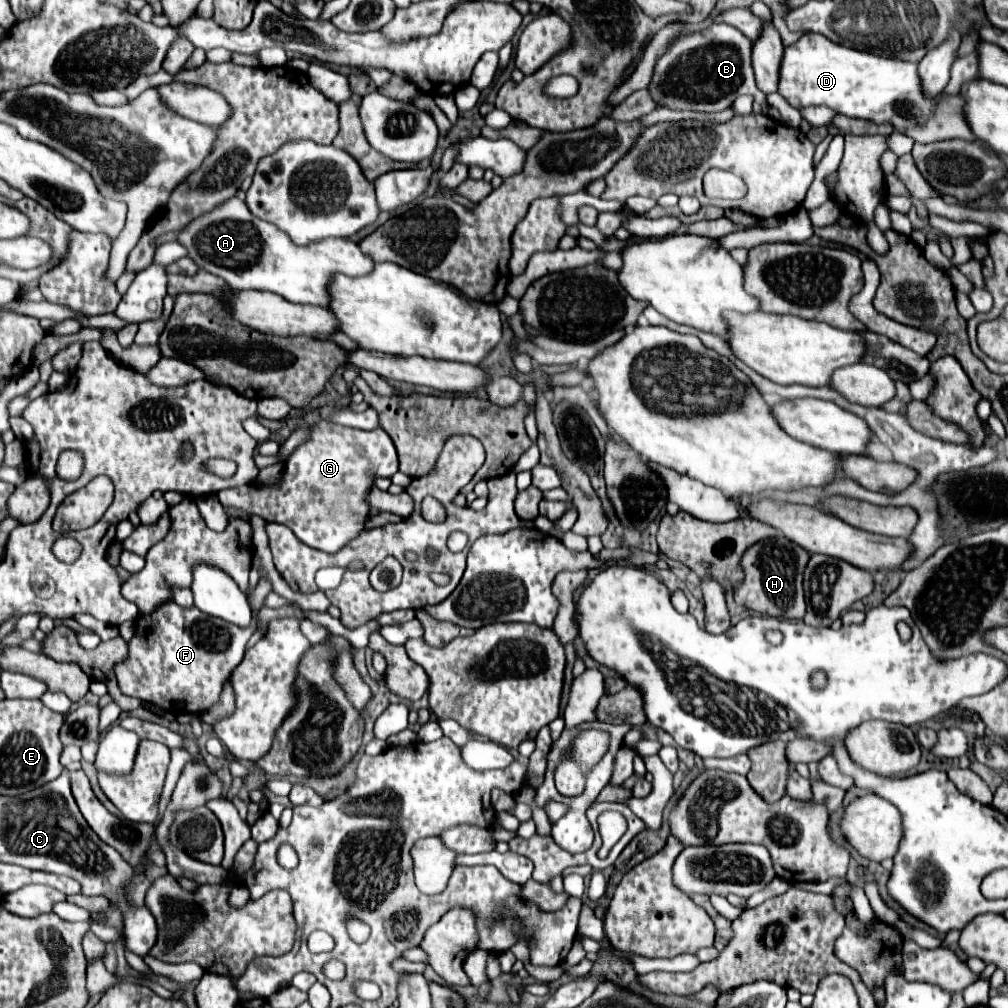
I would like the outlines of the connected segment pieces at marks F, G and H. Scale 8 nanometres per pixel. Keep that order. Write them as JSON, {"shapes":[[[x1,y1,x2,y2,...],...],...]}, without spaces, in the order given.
{"shapes":[[[166,602,158,612,152,612,150,616,140,616,136,620,136,636,132,638,128,660,118,664,116,678,122,694,134,696,142,700,144,704,150,704,160,710,168,710,174,714,202,714,208,712,212,706,220,704,220,694,224,688,224,682,230,678,230,672,242,662,246,644,256,628,256,622,252,622,250,628,238,628,234,624,226,624,224,620,206,616,198,608,178,608,176,602]],[[318,424,318,432,314,432,314,436,310,436,310,440,302,444,302,448,296,448,290,454,290,460,286,460,284,472,278,482,270,486,252,482,244,486,224,488,216,492,216,496,224,506,240,508,244,512,254,512,262,516,266,522,288,526,296,534,296,538,310,548,322,550,326,554,336,554,350,540,354,540,360,532,366,530,366,522,370,518,368,496,374,486,374,480,390,478,394,472,398,472,396,448,390,436,386,436,386,432,382,432,380,428,366,432,366,430,354,430,354,428,346,428,338,424]],[[786,536,778,538,766,538,756,544,752,544,740,560,740,568,744,572,744,578,738,586,734,586,734,600,740,606,746,606,748,610,776,616,776,618,792,618,802,620,806,614,806,600,802,590,802,578,804,568,810,560,810,552,802,546,794,544]]]}

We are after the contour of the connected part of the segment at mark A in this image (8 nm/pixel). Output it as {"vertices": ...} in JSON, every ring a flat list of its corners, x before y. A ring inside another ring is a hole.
{"vertices":[[238,198,228,200,214,212,188,224,180,234,180,244,188,248,188,256,200,268,224,278,230,288,268,290,288,302,314,304,322,308,330,306,330,284,336,274,358,278,370,274,376,264,354,240,324,240,310,248,296,246,286,232,250,214,246,202]]}

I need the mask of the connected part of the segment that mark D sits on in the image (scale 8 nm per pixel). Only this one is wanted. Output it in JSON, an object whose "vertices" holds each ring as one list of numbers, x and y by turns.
{"vertices":[[806,32,784,50,778,92,794,108,828,106,848,118,868,120,878,126,892,124,896,132,910,136,918,144,954,138,966,142,978,140,966,122,966,98,962,94,944,92,936,98,928,98,922,90,916,62,846,48,814,32]]}

